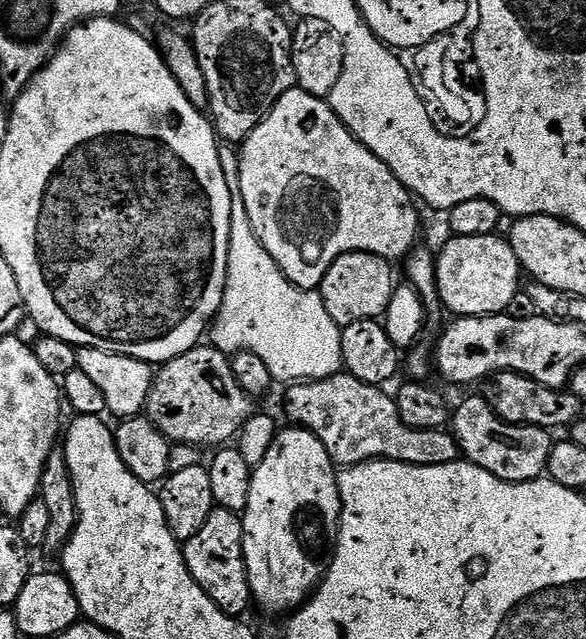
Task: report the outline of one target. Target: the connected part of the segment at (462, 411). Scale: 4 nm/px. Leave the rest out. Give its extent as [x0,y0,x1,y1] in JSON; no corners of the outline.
[451,395,555,481]

